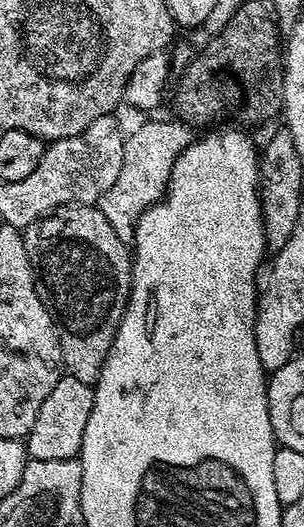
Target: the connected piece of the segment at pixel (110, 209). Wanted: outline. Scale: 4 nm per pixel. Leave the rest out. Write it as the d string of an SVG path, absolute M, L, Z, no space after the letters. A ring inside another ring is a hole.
M157 120L141 125L125 137L123 167L114 185L103 194L99 207L103 218L111 222L111 230L119 234L125 245L133 243L133 231L137 229L137 219L153 204L158 204L168 191L171 170L182 150L193 143L194 131L178 120Z

